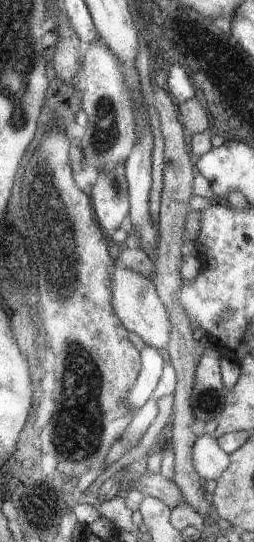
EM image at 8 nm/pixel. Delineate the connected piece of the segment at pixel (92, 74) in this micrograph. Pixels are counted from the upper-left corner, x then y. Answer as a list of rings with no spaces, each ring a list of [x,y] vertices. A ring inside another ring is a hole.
[[[98,37],[89,44],[89,50],[81,59],[81,108],[88,117],[81,137],[80,149],[84,167],[94,175],[110,165],[125,161],[134,146],[134,117],[131,99],[125,87],[117,60],[111,55],[104,41]]]

